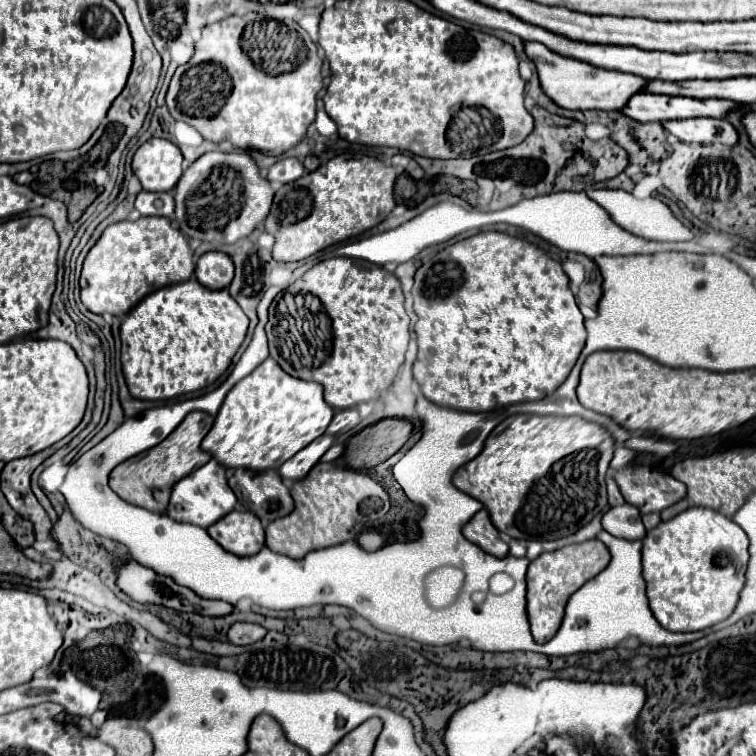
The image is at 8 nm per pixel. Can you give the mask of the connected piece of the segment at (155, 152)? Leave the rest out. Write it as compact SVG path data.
M153 139L133 155L133 173L145 191L171 191L183 173L181 161L177 145L167 139Z

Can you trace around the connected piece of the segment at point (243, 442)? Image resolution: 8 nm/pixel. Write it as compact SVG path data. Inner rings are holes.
M271 357L231 389L215 417L215 425L203 439L203 449L225 467L245 467L253 471L277 469L297 451L321 437L333 409L323 399L319 383L309 383L287 375Z

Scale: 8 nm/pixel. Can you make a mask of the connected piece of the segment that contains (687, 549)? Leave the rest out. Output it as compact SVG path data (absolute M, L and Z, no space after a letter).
M691 507L647 531L643 539L643 579L647 581L651 611L661 627L669 631L703 631L725 621L735 611L739 593L745 587L745 571L749 561L747 547L749 539L735 521L705 507Z

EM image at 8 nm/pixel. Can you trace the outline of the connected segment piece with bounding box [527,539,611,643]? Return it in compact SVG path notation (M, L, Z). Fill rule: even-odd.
M599 539L543 553L541 557L531 561L527 569L527 613L529 613L531 633L537 643L545 643L557 633L563 621L567 599L589 579L599 575L609 565L609 561L611 561L609 549Z

